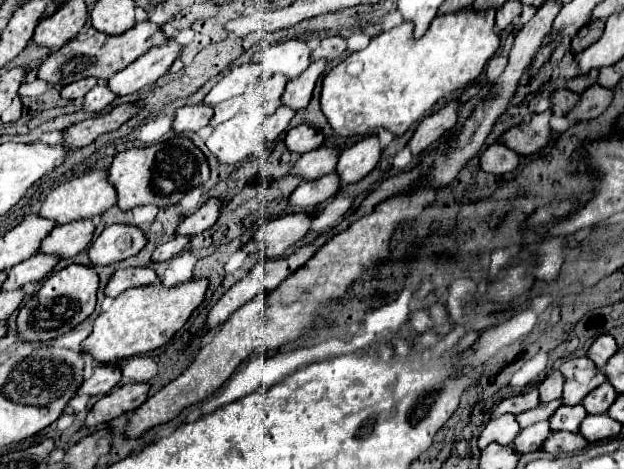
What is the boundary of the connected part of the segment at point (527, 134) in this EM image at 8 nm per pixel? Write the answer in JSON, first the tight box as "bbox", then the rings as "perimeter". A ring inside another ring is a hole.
{"bbox":[503,109,553,155],"perimeter":[[[551,109],[533,115],[529,125],[519,125],[509,129],[503,135],[503,143],[521,155],[531,155],[545,149],[551,141],[551,127],[549,127],[551,115],[553,115]]]}

